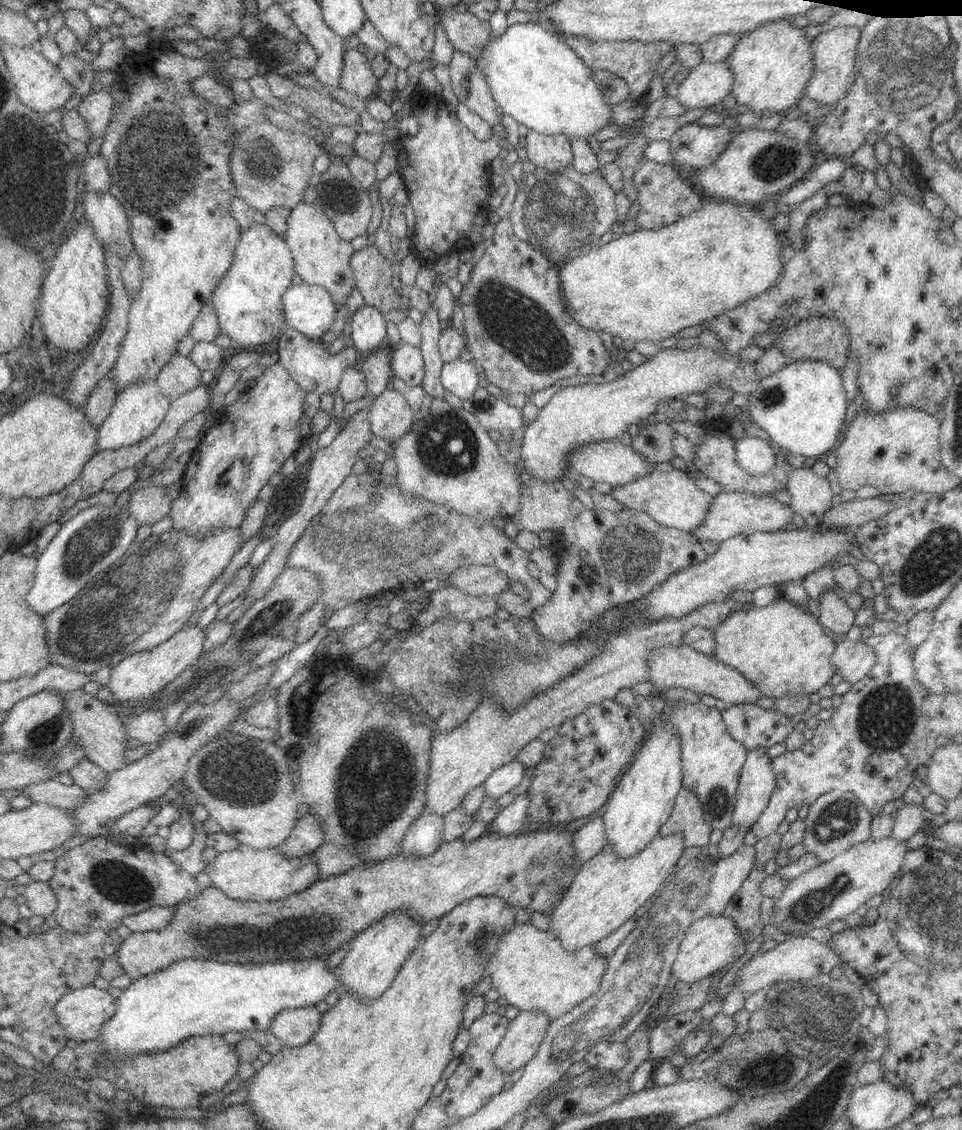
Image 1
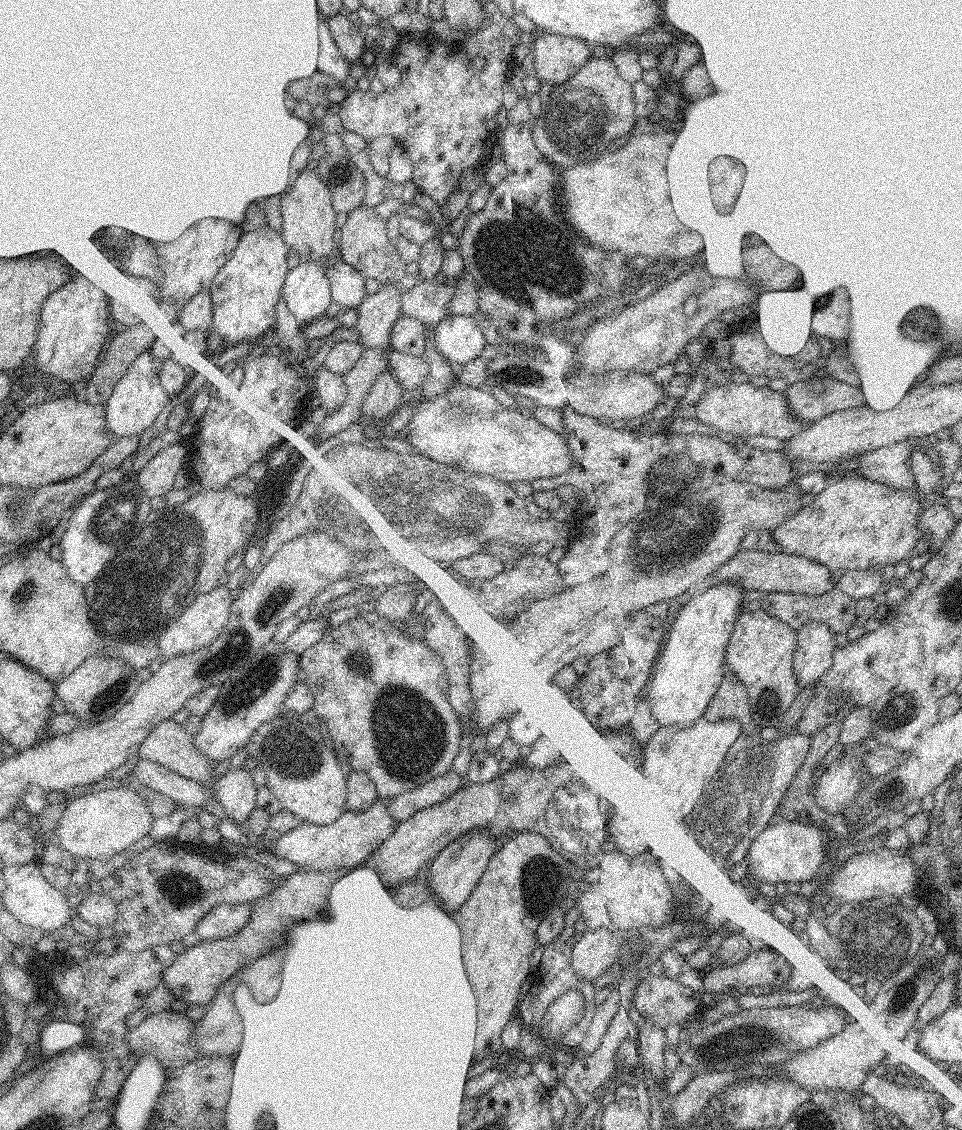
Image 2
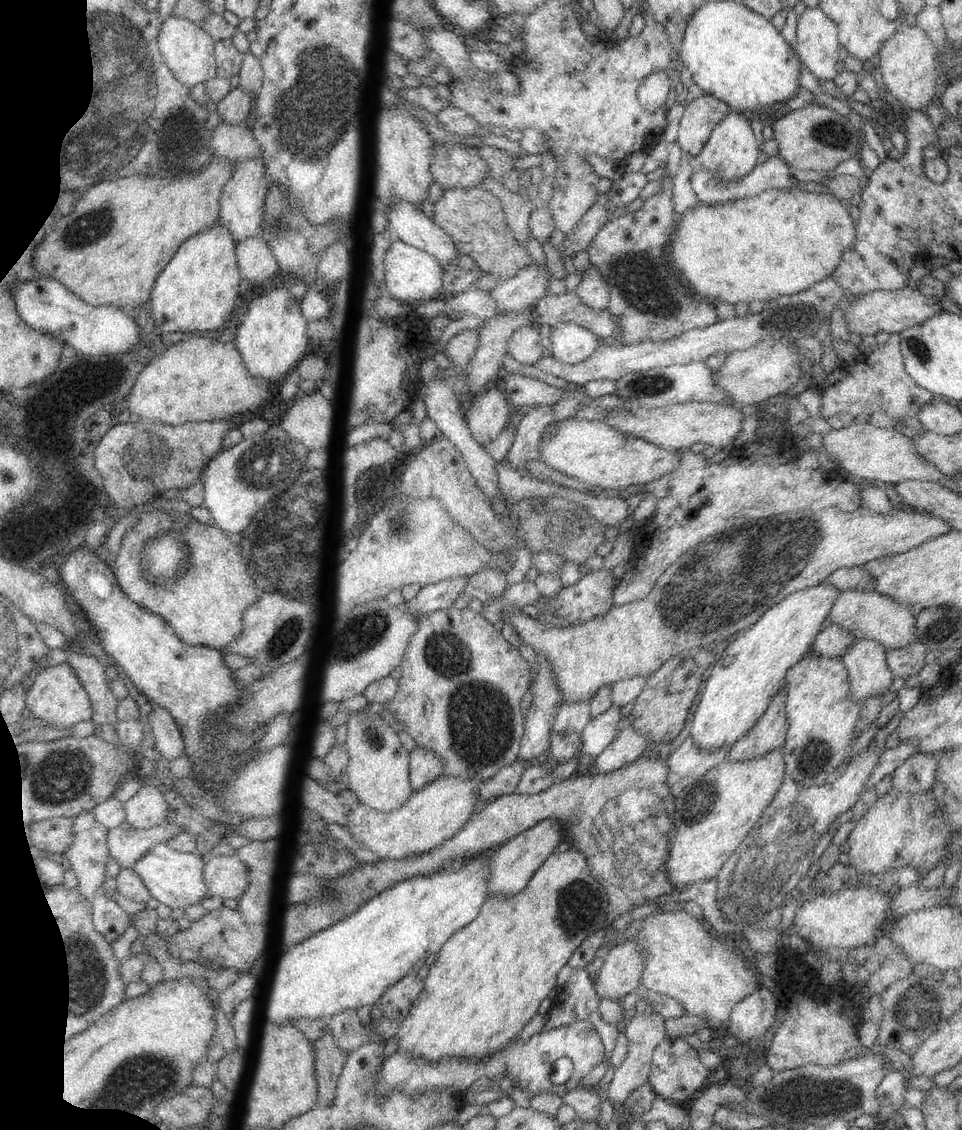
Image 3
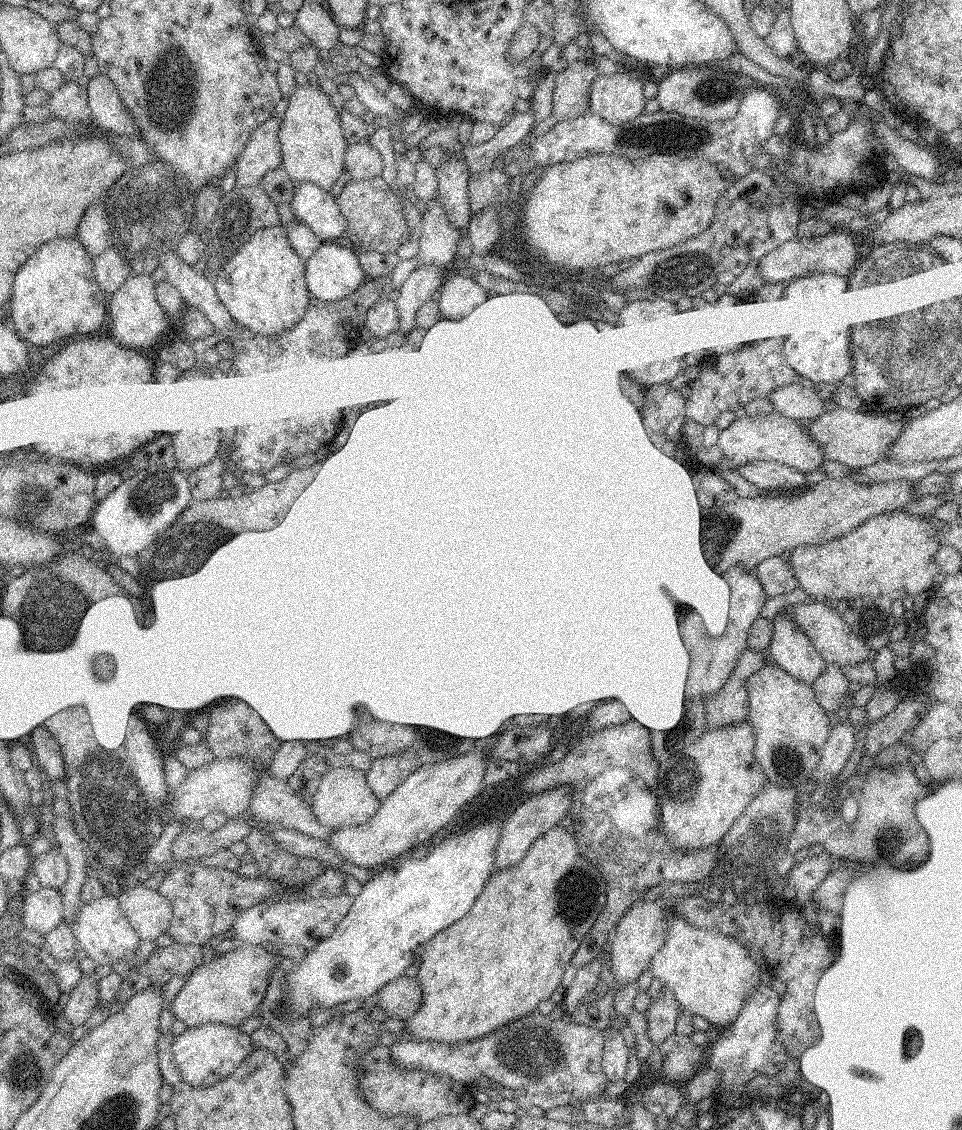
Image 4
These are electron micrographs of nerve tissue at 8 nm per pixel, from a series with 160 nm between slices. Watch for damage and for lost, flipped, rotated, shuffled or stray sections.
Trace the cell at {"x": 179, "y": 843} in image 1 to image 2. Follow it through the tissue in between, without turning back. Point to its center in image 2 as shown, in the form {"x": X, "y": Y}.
{"x": 235, "y": 791}

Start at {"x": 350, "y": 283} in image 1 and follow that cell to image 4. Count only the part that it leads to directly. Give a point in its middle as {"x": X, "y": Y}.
{"x": 313, "y": 138}

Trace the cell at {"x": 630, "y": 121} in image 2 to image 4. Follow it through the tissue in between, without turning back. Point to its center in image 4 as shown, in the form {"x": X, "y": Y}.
{"x": 616, "y": 99}

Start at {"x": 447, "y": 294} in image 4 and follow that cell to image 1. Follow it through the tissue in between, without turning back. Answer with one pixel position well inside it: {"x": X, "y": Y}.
{"x": 462, "y": 379}

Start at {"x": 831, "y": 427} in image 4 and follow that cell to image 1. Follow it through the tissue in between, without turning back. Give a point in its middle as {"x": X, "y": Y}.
{"x": 735, "y": 513}

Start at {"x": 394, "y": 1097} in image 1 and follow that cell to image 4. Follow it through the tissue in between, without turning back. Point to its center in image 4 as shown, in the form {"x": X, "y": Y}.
{"x": 512, "y": 950}

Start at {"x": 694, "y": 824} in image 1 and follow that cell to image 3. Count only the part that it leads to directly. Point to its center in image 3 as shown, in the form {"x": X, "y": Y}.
{"x": 768, "y": 734}

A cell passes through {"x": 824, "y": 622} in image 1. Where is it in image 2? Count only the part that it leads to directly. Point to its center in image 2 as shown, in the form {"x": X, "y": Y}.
{"x": 891, "y": 464}

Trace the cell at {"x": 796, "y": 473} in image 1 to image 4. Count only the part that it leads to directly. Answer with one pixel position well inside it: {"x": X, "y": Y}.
{"x": 801, "y": 403}

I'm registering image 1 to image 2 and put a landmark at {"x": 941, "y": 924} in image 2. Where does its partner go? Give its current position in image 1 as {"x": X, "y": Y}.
{"x": 895, "y": 1001}

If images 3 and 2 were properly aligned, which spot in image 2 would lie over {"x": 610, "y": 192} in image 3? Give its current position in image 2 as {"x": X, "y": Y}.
{"x": 474, "y": 173}

